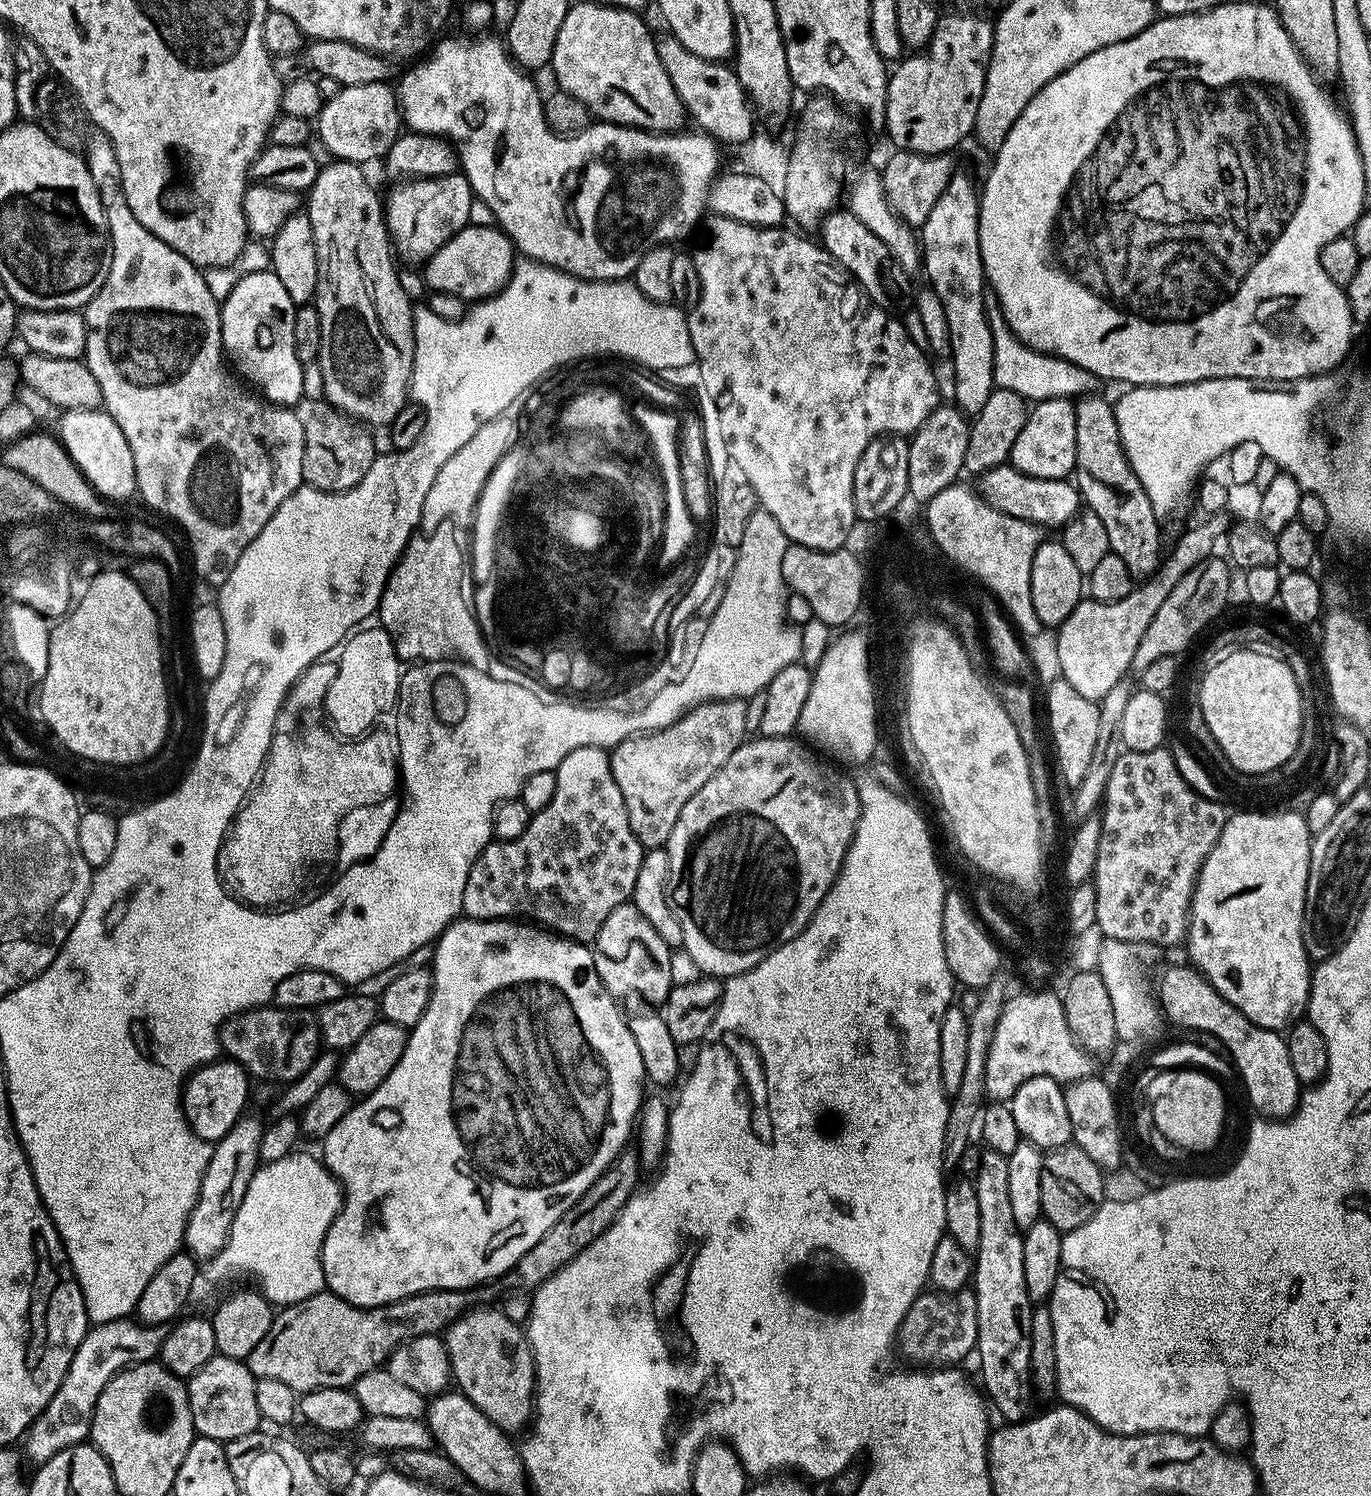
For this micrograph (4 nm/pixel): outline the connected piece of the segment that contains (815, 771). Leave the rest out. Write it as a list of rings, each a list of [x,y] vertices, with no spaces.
[[[757,735],[755,738],[745,739],[744,743],[738,746],[738,750],[734,750],[734,754],[730,754],[726,762],[722,762],[718,774],[714,774],[714,778],[710,778],[710,782],[706,782],[706,786],[702,786],[702,790],[698,790],[698,794],[694,794],[694,798],[690,798],[686,806],[682,806],[678,822],[674,822],[674,830],[670,830],[670,838],[666,845],[670,858],[666,898],[670,902],[670,910],[674,910],[674,918],[678,918],[678,923],[682,926],[683,951],[688,952],[690,958],[694,958],[694,962],[698,962],[705,977],[727,978],[742,974],[758,966],[758,962],[762,962],[762,958],[778,950],[778,946],[798,938],[798,934],[802,934],[804,927],[811,922],[822,898],[826,898],[826,894],[834,886],[858,826],[860,790],[855,779],[852,781],[850,777],[839,772],[839,767],[836,769],[831,766],[836,767],[792,736]]]

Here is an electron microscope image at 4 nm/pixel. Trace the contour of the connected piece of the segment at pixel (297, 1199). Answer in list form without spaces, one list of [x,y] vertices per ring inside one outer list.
[[[301,1150],[293,1151],[291,1155],[279,1158],[278,1161],[270,1162],[269,1164],[261,1163],[259,1165],[259,1168],[257,1168],[253,1177],[250,1178],[249,1185],[246,1188],[245,1197],[242,1198],[242,1202],[238,1206],[237,1212],[234,1214],[232,1228],[229,1230],[228,1240],[225,1242],[224,1248],[221,1249],[216,1256],[213,1256],[210,1263],[207,1265],[209,1266],[208,1276],[212,1280],[232,1280],[236,1275],[253,1276],[253,1278],[260,1283],[260,1285],[258,1285],[259,1291],[265,1296],[265,1298],[267,1298],[269,1304],[273,1306],[297,1304],[306,1298],[310,1298],[314,1294],[325,1291],[326,1285],[324,1282],[324,1271],[322,1270],[320,1251],[324,1245],[326,1234],[334,1222],[334,1218],[340,1212],[340,1205],[342,1203],[342,1189],[340,1187],[340,1182],[331,1172],[328,1171],[327,1168],[325,1168],[323,1159],[316,1157],[315,1160],[314,1157],[307,1156],[306,1153],[300,1151]]]

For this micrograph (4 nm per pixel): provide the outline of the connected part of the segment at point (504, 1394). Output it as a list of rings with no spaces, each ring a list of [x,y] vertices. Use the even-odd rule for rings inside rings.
[[[477,1306],[469,1308],[445,1328],[442,1333],[444,1346],[448,1351],[448,1361],[452,1367],[452,1380],[455,1387],[464,1393],[490,1422],[494,1422],[506,1433],[523,1433],[534,1416],[534,1389],[536,1386],[536,1367],[532,1361],[532,1347],[521,1325],[510,1322],[506,1314],[496,1306]]]

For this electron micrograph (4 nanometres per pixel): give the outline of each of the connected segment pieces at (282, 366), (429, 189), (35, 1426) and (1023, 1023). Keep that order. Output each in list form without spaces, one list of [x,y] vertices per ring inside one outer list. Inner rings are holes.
[[[270,270],[243,276],[220,305],[222,346],[231,367],[264,399],[281,406],[296,406],[304,400],[304,365],[294,350],[297,307]]]
[[[462,174],[435,176],[425,180],[408,178],[397,183],[395,187],[396,189],[384,200],[384,221],[388,224],[388,235],[395,255],[401,261],[404,259],[404,262],[416,262],[412,260],[426,262],[443,244],[450,242],[450,238],[454,238],[454,234],[458,234],[463,228],[468,227],[470,223],[470,206],[474,197],[472,187]]]
[[[135,1318],[111,1320],[105,1324],[89,1327],[82,1338],[62,1386],[50,1398],[40,1417],[29,1426],[23,1437],[22,1452],[33,1460],[33,1465],[44,1464],[54,1454],[75,1444],[85,1443],[92,1431],[92,1412],[96,1409],[102,1390],[119,1372],[131,1368],[133,1364],[147,1364],[155,1361],[160,1354],[165,1329],[155,1324],[141,1324]],[[28,1455],[28,1456],[27,1456]]]
[[[1029,992],[1011,998],[1005,1004],[986,1054],[985,1090],[992,1102],[1008,1102],[1030,1078],[1049,1076],[1062,1086],[1093,1075],[1094,1057],[1076,1044],[1066,1026],[1064,1001],[1052,992]]]

